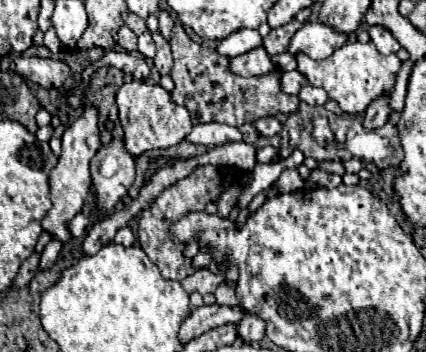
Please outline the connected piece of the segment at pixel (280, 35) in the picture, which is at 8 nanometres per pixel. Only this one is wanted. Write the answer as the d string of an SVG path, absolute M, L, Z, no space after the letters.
M292 19L288 25L282 25L280 29L272 29L270 35L264 39L264 47L266 47L266 51L268 51L270 55L288 51L288 45L290 45L292 35L294 35L302 25L304 25L304 23L300 23L298 19Z

